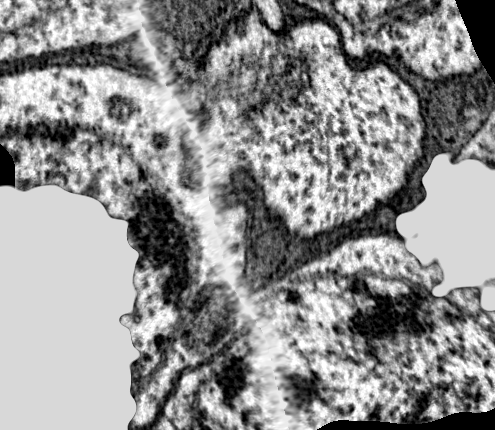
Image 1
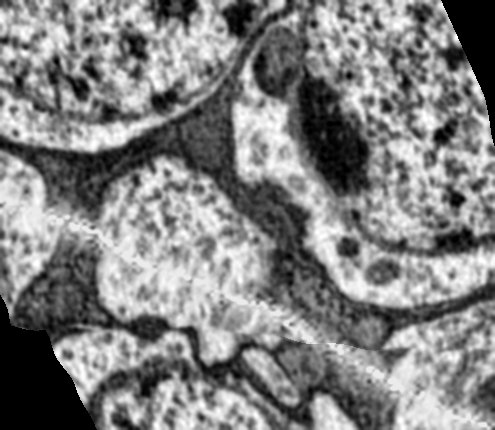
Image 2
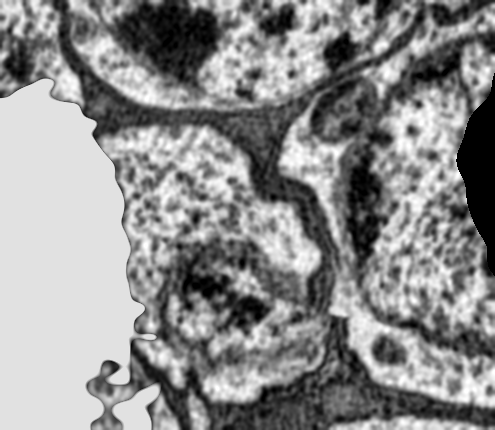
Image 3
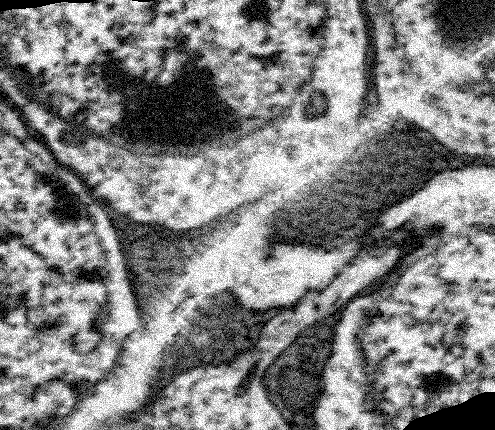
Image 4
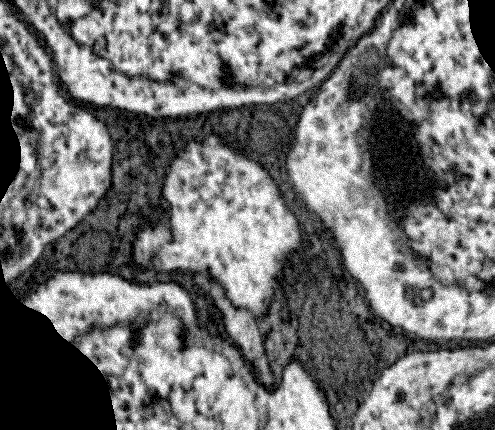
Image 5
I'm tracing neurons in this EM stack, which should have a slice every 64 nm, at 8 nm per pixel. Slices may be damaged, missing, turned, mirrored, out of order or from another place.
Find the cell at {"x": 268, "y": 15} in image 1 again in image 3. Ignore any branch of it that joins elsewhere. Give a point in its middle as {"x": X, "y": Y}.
{"x": 200, "y": 423}

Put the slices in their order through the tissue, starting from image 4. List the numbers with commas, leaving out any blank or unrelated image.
4, 5, 2, 1, 3

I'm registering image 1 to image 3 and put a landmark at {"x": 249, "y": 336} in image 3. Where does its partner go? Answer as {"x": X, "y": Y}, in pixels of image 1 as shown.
{"x": 238, "y": 64}

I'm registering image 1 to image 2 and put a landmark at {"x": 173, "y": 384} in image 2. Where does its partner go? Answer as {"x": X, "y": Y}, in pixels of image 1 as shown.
{"x": 365, "y": 19}

